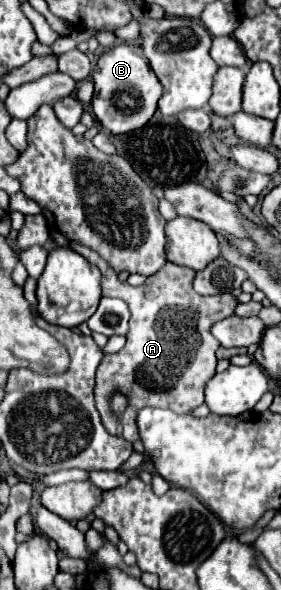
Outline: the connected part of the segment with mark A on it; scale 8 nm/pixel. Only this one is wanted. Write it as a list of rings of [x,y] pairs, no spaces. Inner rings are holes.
[[[70,242],[70,248],[96,264],[102,272],[102,296],[122,298],[130,306],[130,330],[126,334],[126,346],[116,354],[106,354],[96,372],[96,408],[102,416],[102,424],[114,436],[122,436],[128,442],[136,442],[138,426],[136,414],[140,408],[158,406],[170,408],[178,414],[192,412],[204,402],[204,384],[216,374],[216,350],[218,340],[210,334],[210,326],[218,320],[232,316],[236,298],[228,292],[214,296],[200,296],[192,290],[194,270],[166,262],[156,274],[148,276],[144,286],[130,286],[122,282],[114,268],[104,264],[104,258],[84,248],[84,244]],[[112,394],[124,394],[128,398],[126,410],[116,416],[112,412]]]

